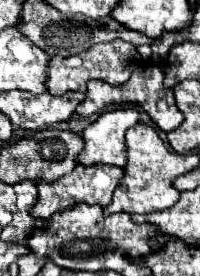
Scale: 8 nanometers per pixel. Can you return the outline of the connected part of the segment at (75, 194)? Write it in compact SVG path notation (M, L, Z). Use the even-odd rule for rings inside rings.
M76 165L74 171L68 177L62 177L62 179L54 181L54 183L36 181L38 183L38 201L36 201L36 205L34 205L34 209L30 213L32 213L32 217L48 219L56 211L68 209L70 205L74 205L78 201L88 203L88 205L102 205L102 207L106 207L112 201L112 193L118 187L122 177L124 177L124 169L122 167L112 167L112 165Z

